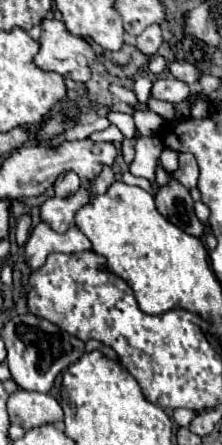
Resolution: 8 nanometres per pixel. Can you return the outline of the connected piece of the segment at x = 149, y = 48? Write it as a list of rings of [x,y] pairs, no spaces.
[[[151,24],[143,34],[139,34],[135,38],[139,50],[143,50],[143,54],[151,54],[155,56],[159,46],[163,44],[163,34],[161,34],[161,26],[159,24]]]

